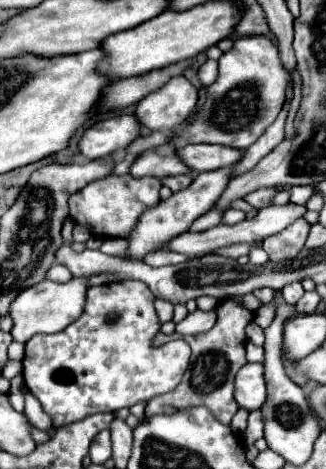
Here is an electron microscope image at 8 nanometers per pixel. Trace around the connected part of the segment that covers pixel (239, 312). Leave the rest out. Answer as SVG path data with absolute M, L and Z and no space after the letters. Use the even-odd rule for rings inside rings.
M222 301L216 307L216 313L218 313L218 321L206 333L200 333L200 335L178 335L178 333L164 335L164 333L158 333L154 337L154 345L164 345L172 339L184 339L192 347L192 363L190 363L188 371L184 373L180 385L174 391L170 391L166 395L158 395L156 399L148 401L144 419L150 419L154 415L172 415L180 409L190 409L190 407L206 407L220 423L230 425L232 417L238 411L238 403L234 401L234 395L232 395L234 393L234 377L236 377L238 369L246 363L244 327L254 317L254 313L236 305L234 301Z

